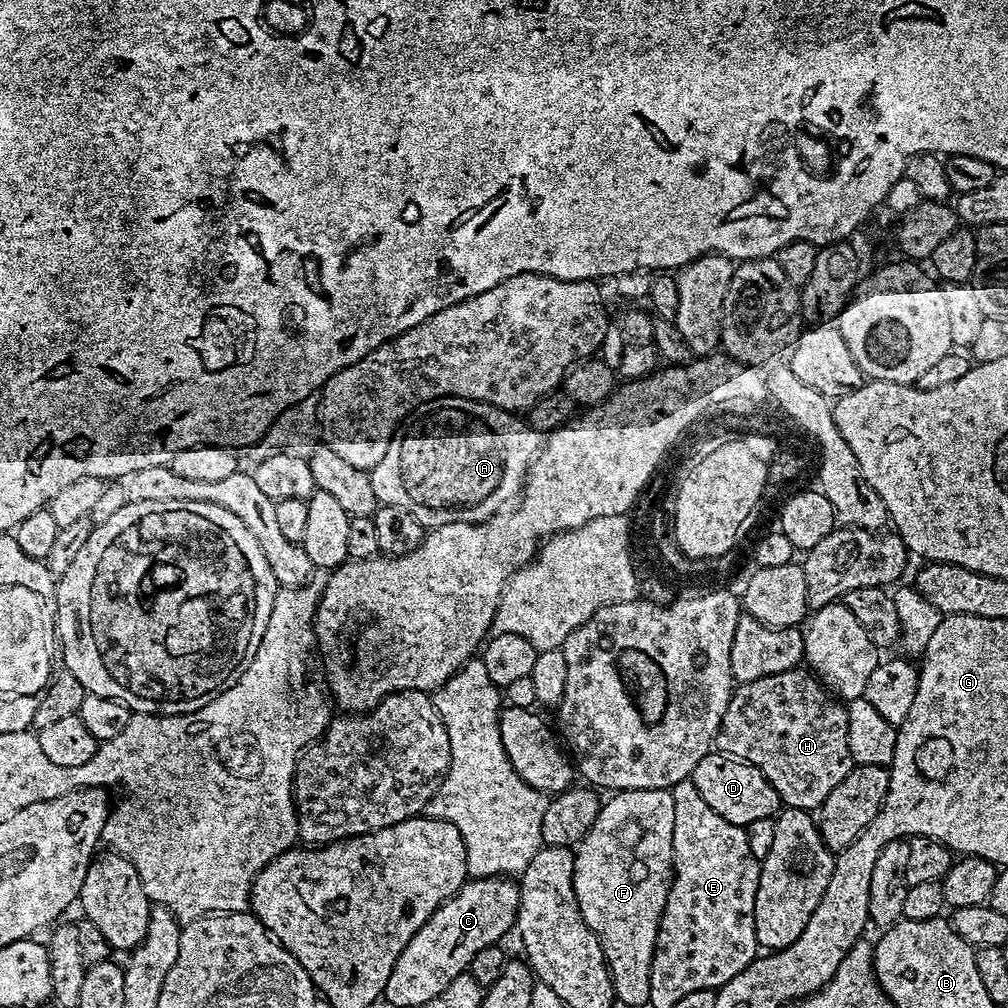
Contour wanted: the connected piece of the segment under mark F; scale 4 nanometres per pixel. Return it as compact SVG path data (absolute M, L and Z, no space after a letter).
M629 788L603 801L594 826L579 841L573 862L573 888L585 921L599 936L612 972L615 999L620 1004L648 1004L650 966L658 938L662 910L672 885L674 846L674 798L668 788Z

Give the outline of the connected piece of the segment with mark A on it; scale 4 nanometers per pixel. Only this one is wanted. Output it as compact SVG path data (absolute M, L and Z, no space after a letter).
M445 394L424 400L396 427L386 452L370 470L377 501L405 500L427 510L472 508L491 496L513 499L542 443L541 433L516 415L469 396Z

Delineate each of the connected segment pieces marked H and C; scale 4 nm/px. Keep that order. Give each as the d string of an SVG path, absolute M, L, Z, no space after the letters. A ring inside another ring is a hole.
M800 666L757 680L743 681L733 691L726 706L718 744L723 751L741 760L749 760L754 767L762 770L781 801L789 808L819 809L830 790L834 790L834 786L838 786L838 782L842 782L842 778L846 778L854 767L848 737L847 707L811 671Z
M500 874L469 879L450 899L440 905L439 910L418 931L411 933L410 942L406 942L402 954L398 954L394 970L390 970L383 999L396 999L400 1004L418 1006L422 1002L428 1002L430 998L438 998L438 994L442 994L442 990L446 990L450 982L454 982L454 978L471 969L478 950L486 950L486 946L503 941L503 936L517 927L520 896L521 885L515 879L505 878Z

